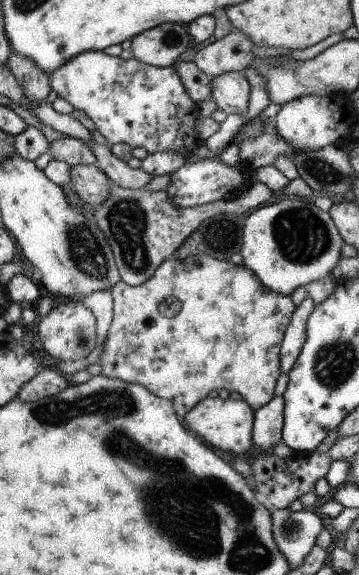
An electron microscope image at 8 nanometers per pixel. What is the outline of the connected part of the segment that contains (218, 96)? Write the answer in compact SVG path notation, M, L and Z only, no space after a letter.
M230 72L213 77L210 87L211 99L226 115L247 113L250 84L243 72Z

